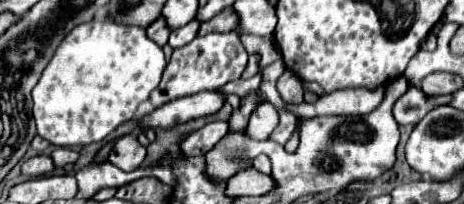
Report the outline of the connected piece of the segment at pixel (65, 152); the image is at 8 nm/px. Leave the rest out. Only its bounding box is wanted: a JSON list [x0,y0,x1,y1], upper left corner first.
[51,148,79,168]

